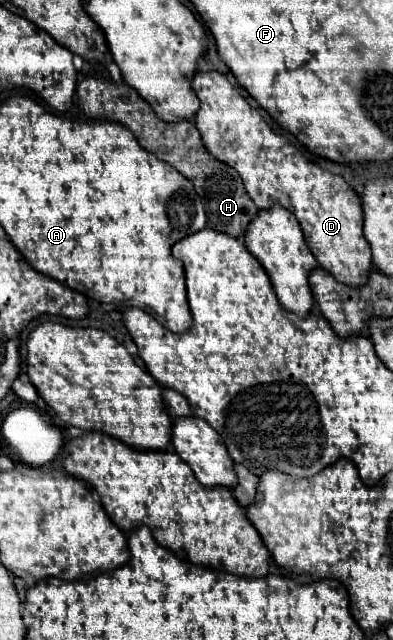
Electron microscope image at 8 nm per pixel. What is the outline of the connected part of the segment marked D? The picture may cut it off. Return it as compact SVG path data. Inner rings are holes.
M197 71L191 87L201 101L201 107L195 113L195 125L207 151L241 175L257 209L267 209L275 203L281 203L281 207L295 213L317 263L333 273L337 281L359 287L373 267L371 249L363 235L363 211L359 195L345 183L341 175L325 171L317 163L309 161L283 135L275 133L223 73Z

